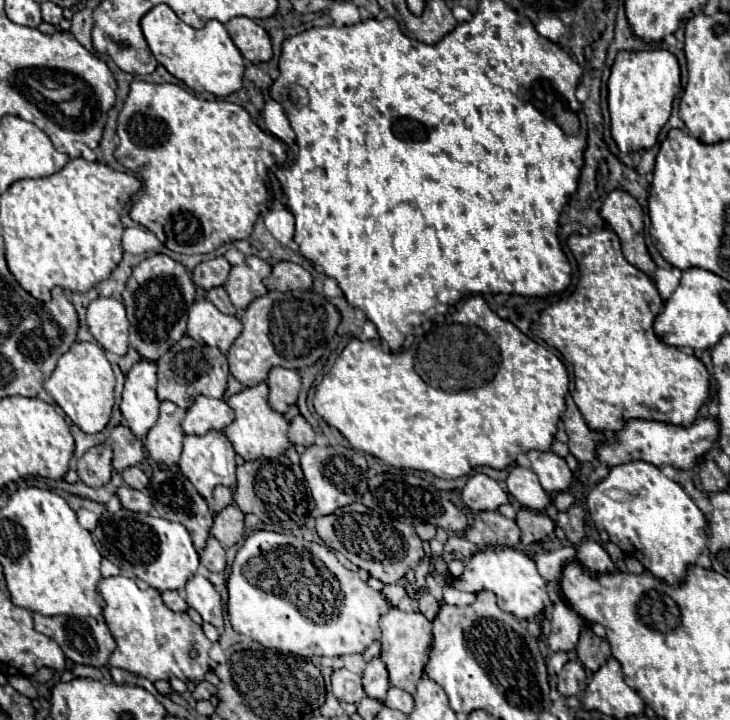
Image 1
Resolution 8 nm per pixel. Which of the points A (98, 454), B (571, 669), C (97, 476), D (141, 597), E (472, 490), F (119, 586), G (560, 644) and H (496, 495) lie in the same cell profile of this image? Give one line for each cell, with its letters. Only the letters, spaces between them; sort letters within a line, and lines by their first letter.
A C
B
D F
E H
G

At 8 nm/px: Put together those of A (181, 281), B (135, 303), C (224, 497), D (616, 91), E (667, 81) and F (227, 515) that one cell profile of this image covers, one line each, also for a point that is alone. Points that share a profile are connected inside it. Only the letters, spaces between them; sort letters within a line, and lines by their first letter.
A B
C
D E
F

